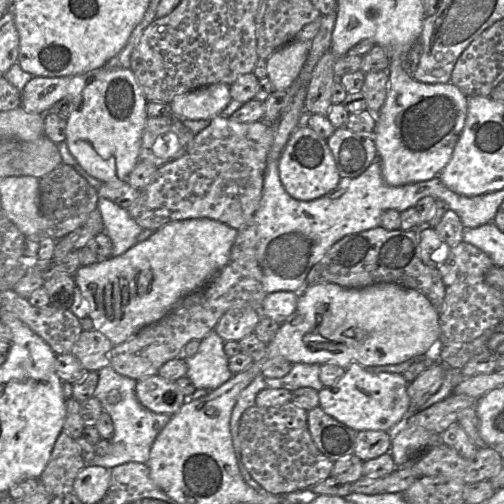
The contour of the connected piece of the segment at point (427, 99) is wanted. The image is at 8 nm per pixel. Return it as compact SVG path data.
M390 54L388 94L376 115L374 128L377 159L382 175L390 186L402 186L431 180L438 176L452 157L467 116L468 97L451 83L427 84L416 81L406 71L404 54Z

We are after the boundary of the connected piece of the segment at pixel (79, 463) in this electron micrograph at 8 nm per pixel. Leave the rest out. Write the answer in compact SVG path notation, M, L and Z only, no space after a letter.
M62 431L39 482L54 497L64 498L73 492L75 478L84 467L85 461L76 441Z

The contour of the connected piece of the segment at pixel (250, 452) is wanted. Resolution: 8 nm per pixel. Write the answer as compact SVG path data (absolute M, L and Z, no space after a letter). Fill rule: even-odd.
M292 401L281 406L252 406L241 416L238 428L241 459L251 477L264 490L285 495L309 489L331 476L334 465L315 446L307 424L307 411Z

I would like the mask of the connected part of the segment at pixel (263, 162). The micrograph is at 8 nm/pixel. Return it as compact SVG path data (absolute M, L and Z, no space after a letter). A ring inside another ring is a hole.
M216 116L194 136L189 151L158 167L138 199L126 208L143 229L158 230L179 220L208 218L236 230L249 223L259 207L273 129L264 121L237 122Z

